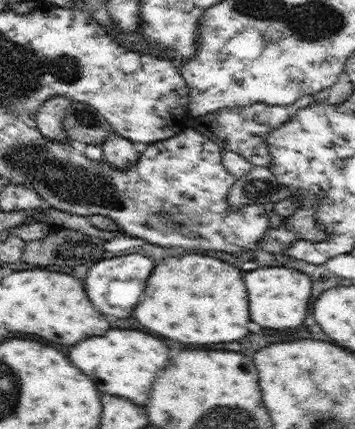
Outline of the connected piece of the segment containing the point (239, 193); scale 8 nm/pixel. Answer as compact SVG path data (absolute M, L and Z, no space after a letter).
M255 166L230 187L229 206L237 210L252 204L275 203L291 193L293 191L280 183L268 168Z

